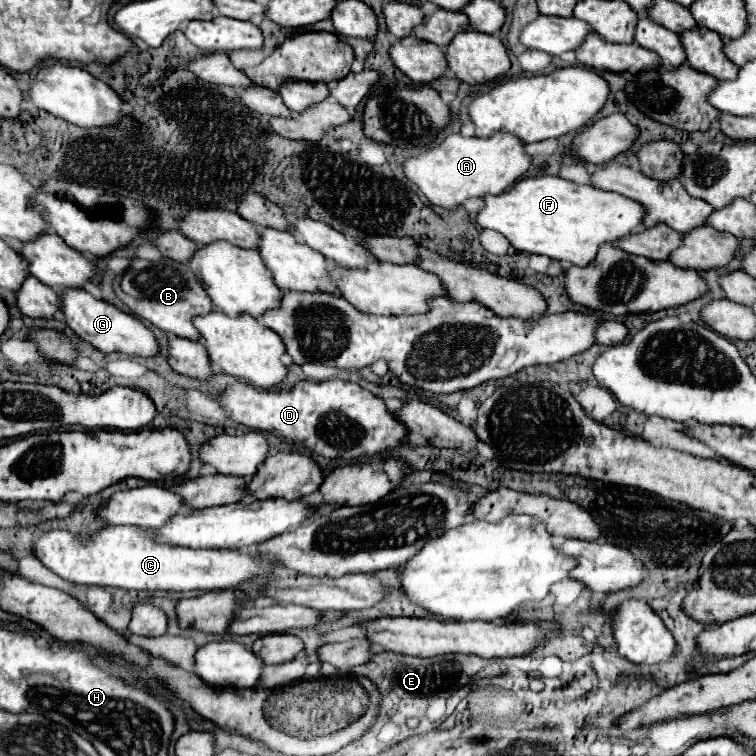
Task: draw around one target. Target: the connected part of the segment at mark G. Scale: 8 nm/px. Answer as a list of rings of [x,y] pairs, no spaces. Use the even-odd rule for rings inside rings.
[[[64,288],[58,292],[58,296],[60,296],[60,308],[62,308],[66,324],[82,340],[90,342],[94,348],[102,352],[124,352],[124,354],[136,354],[136,356],[154,356],[158,352],[158,344],[152,330],[146,328],[136,316],[122,312],[110,302],[96,300],[92,294],[88,294],[82,288]]]

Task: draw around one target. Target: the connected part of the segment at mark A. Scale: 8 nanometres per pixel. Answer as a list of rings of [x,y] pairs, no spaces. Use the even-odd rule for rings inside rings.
[[[494,132],[488,138],[448,134],[440,144],[428,146],[424,154],[410,156],[404,162],[404,174],[434,206],[454,208],[472,196],[500,194],[512,186],[512,182],[520,180],[530,166],[530,156],[524,154],[522,146],[516,136],[506,132]]]

